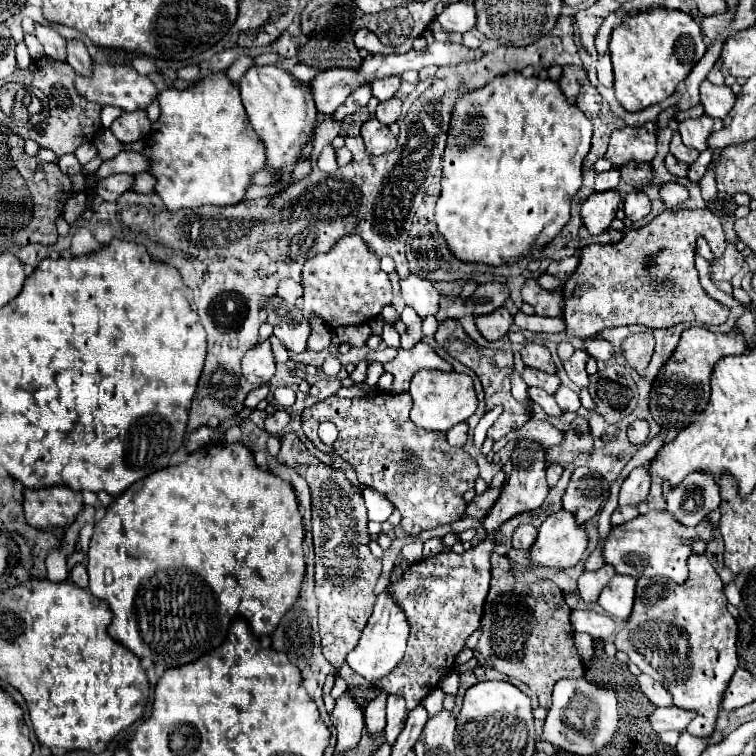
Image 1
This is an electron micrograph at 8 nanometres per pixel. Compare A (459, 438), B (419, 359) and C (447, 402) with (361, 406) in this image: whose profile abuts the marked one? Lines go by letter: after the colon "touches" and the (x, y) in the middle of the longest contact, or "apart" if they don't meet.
A: touches (450, 443)
B: touches (397, 393)
C: touches (414, 423)

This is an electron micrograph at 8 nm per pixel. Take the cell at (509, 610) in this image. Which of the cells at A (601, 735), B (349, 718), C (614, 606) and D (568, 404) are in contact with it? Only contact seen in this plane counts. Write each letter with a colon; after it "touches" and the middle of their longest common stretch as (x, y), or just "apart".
A: touches (557, 680)
B: apart
C: apart
D: apart

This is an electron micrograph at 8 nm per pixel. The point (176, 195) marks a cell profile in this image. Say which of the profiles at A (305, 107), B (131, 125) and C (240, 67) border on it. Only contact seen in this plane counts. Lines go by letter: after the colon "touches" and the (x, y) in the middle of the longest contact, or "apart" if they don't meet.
A: touches (252, 126)
B: touches (149, 132)
C: touches (229, 79)

